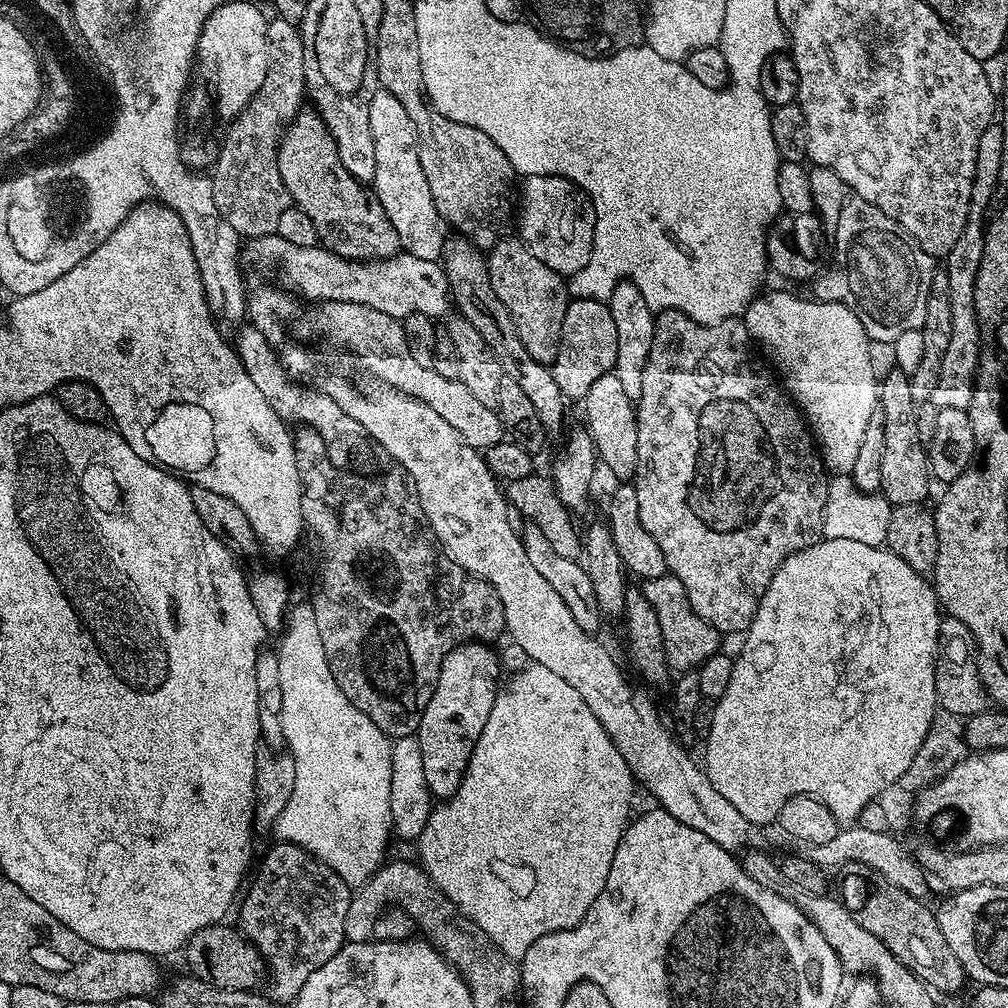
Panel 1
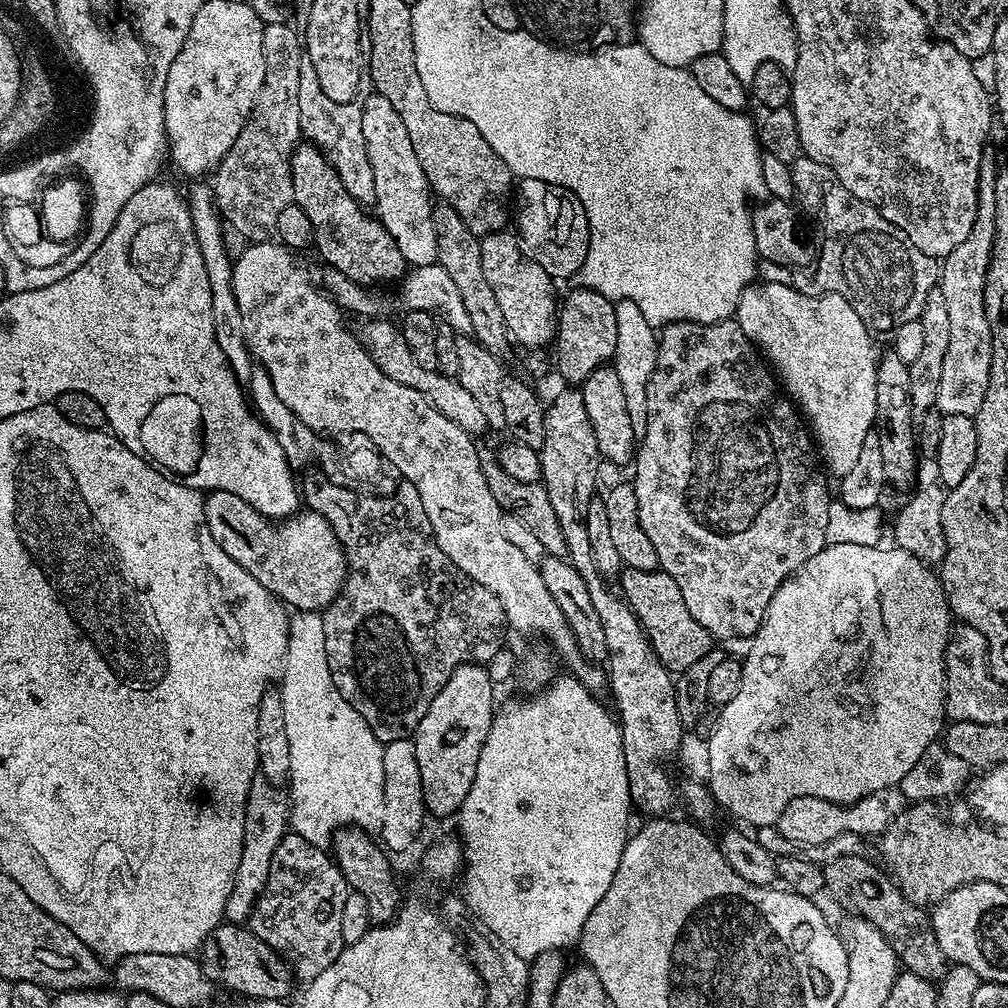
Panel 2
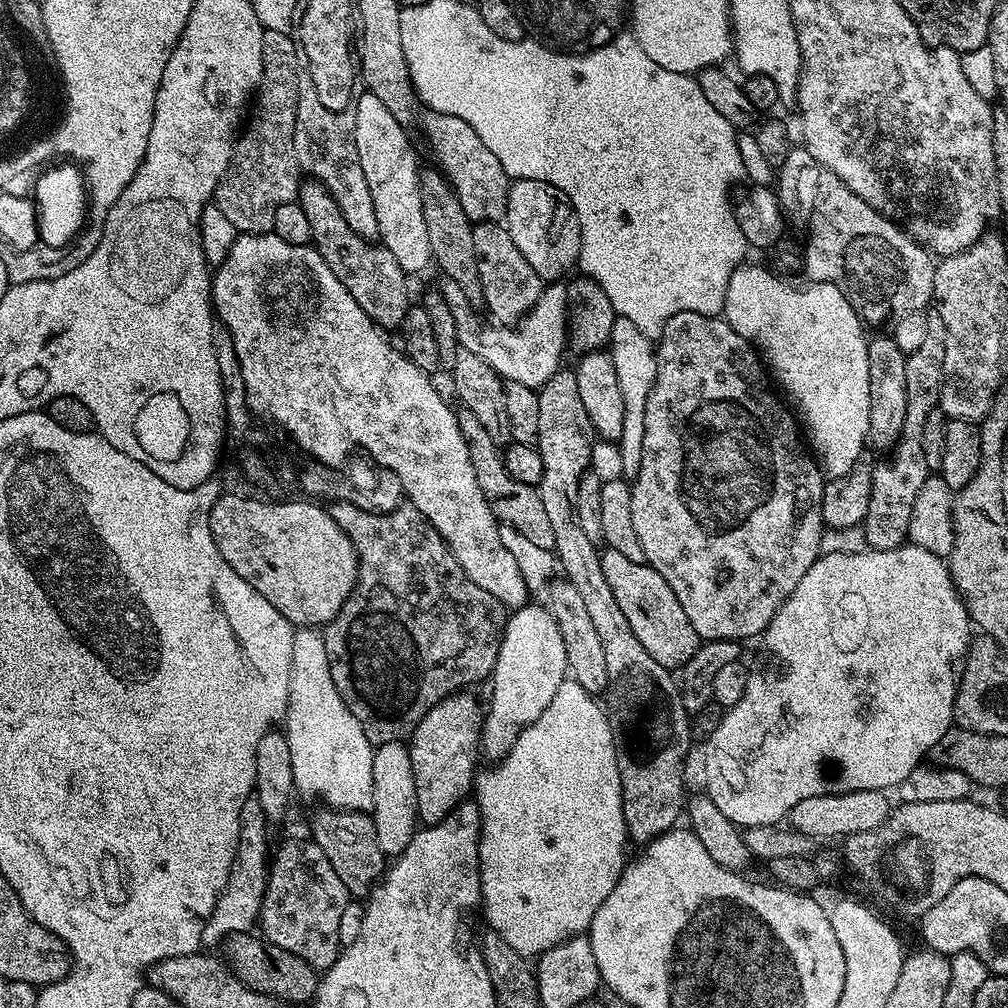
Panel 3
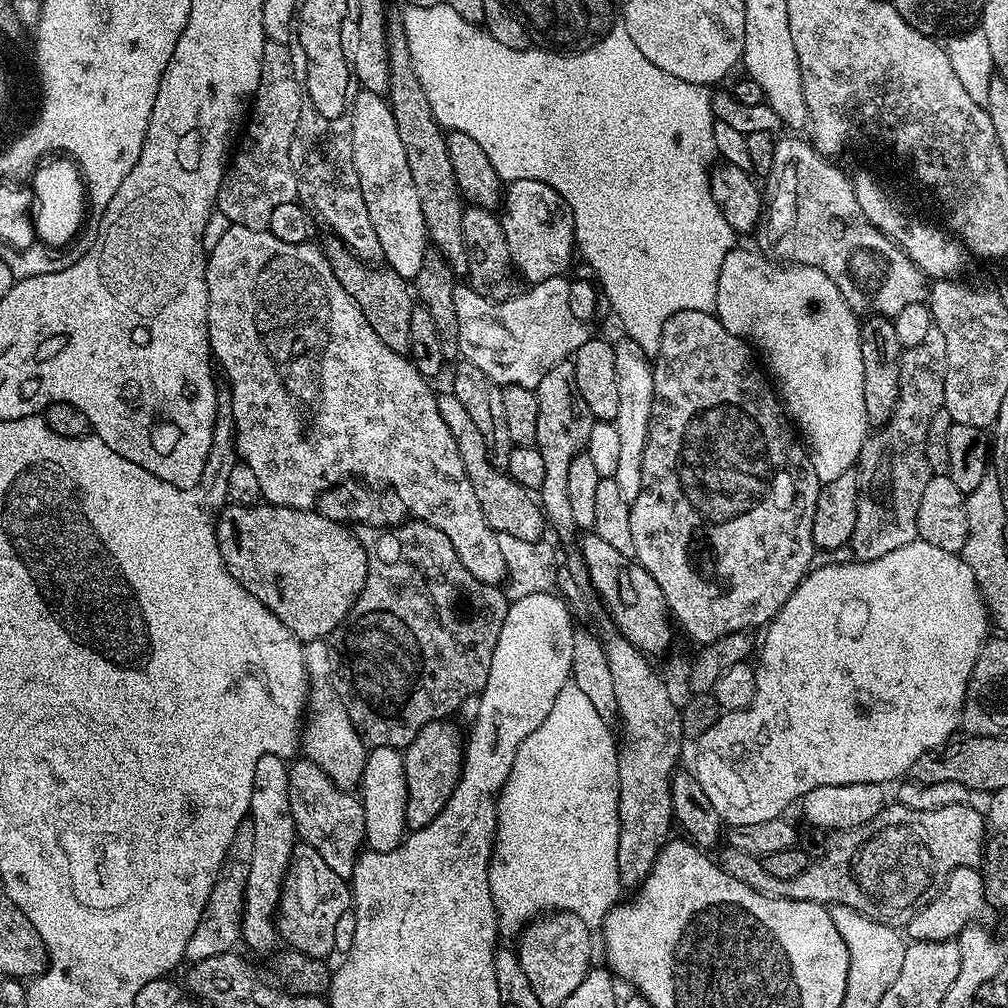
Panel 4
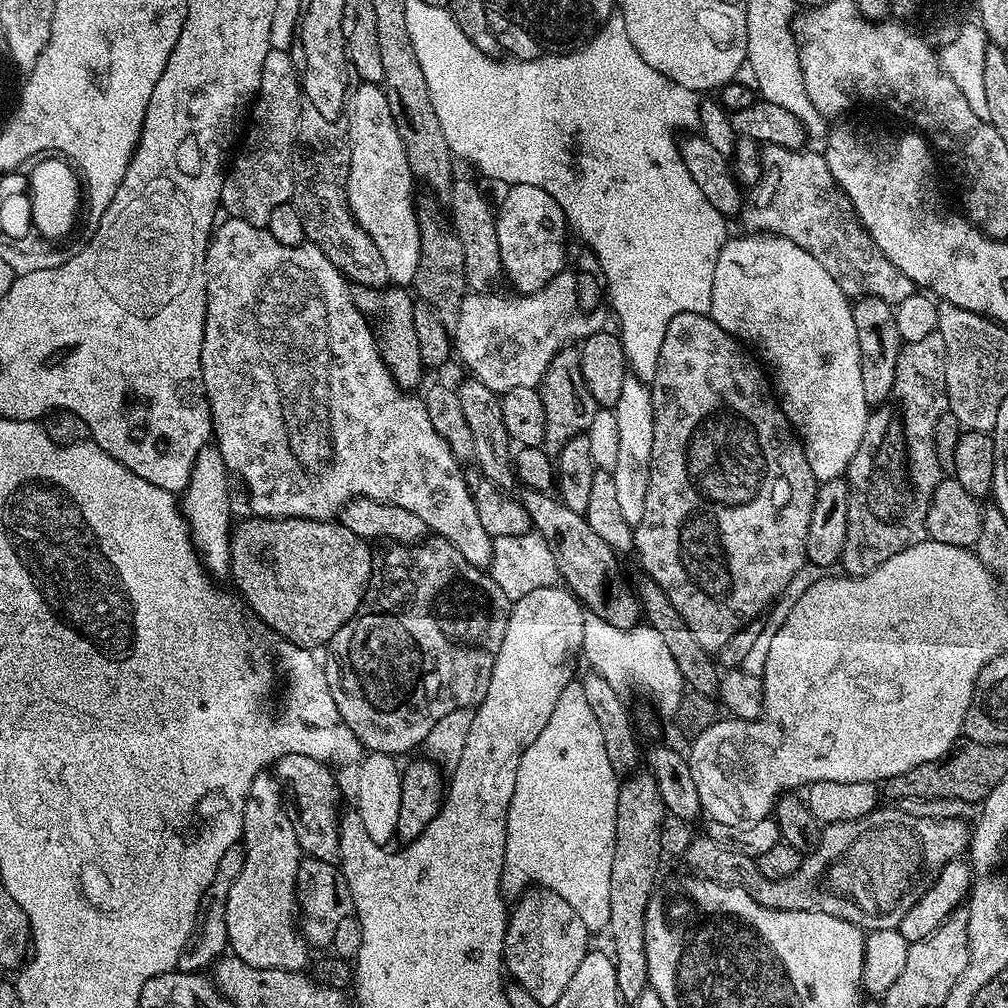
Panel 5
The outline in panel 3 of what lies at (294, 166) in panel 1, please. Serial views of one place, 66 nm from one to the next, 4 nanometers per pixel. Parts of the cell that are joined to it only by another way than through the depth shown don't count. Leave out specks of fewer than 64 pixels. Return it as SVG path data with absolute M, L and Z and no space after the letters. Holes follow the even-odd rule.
M309 179L301 183L298 202L302 210L306 210L306 218L310 221L310 234L316 252L322 254L326 266L334 270L342 286L350 290L354 302L358 302L358 306L362 306L362 310L366 310L368 317L376 321L381 329L399 329L410 307L408 301L410 276L402 270L402 266L398 266L394 254L390 254L390 250L386 250L383 244L366 241L358 234L354 234L354 230L350 230L350 222L342 218L342 210L334 202L326 186L317 180Z

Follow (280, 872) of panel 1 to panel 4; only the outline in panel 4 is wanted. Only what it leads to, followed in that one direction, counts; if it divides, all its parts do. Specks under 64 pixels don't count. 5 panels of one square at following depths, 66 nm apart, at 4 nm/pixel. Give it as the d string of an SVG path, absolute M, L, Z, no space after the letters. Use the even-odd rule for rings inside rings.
M297 843L292 851L292 861L284 875L280 891L280 905L276 907L276 930L293 952L301 952L319 960L335 953L334 930L338 918L350 909L352 890L349 881L342 877L314 850L314 846Z

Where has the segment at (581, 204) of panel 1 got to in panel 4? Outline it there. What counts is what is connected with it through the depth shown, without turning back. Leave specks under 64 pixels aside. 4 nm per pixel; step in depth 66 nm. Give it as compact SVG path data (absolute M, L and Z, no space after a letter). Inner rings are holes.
M513 180L507 185L506 191L502 196L502 223L504 226L504 233L506 234L506 246L510 250L510 258L512 259L512 267L521 277L528 279L529 285L542 282L546 278L554 278L555 276L563 276L569 270L568 263L572 260L572 252L574 256L574 249L576 248L576 227L574 226L574 218L570 206L566 206L566 202L559 194L556 193L550 186L546 186L546 182L538 182L537 180Z

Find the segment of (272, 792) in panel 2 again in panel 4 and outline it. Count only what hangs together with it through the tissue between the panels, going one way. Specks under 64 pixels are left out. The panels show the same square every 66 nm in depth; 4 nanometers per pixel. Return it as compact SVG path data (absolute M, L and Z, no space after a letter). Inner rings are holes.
M246 818L234 834L234 842L230 842L230 850L226 850L226 858L220 868L220 877L216 880L214 890L210 890L206 910L201 912L194 934L190 934L190 942L186 944L185 961L195 962L202 958L214 958L214 954L231 952L241 943L240 924L244 921L244 891L246 878L250 878L250 858L253 855L254 826L251 819Z

